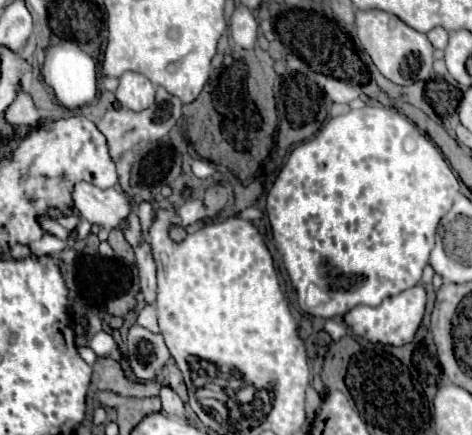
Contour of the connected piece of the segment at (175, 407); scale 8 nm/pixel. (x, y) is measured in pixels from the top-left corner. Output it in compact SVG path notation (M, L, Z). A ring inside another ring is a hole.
M162 386L160 390L160 400L162 400L162 408L176 418L186 418L186 410L184 410L184 402L178 398L178 394L170 388L170 386Z

